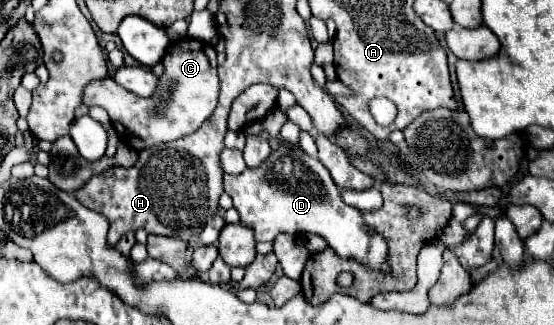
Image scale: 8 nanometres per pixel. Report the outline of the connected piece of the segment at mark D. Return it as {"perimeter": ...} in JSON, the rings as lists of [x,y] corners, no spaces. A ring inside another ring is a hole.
{"perimeter":[[[299,146],[277,148],[267,156],[267,160],[261,166],[245,168],[237,176],[225,174],[223,184],[225,184],[225,192],[233,198],[233,206],[241,216],[241,224],[249,226],[255,232],[257,242],[273,242],[277,234],[303,236],[305,232],[309,232],[309,234],[321,236],[337,256],[351,258],[351,260],[367,266],[369,270],[375,270],[375,272],[379,270],[381,274],[391,274],[391,266],[387,260],[389,248],[387,248],[387,242],[383,240],[383,236],[365,224],[361,210],[343,202],[341,190],[333,182],[329,170],[317,158],[305,154]]]}

